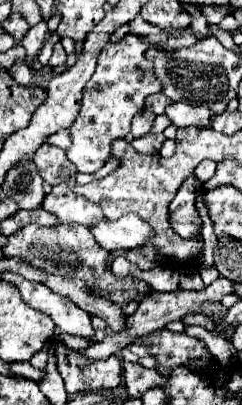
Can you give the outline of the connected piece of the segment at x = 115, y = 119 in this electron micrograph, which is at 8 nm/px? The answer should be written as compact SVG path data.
M164 30L168 34L166 42L150 44L142 36L128 32L120 42L110 42L102 54L98 56L98 66L90 82L86 84L86 106L80 110L80 118L70 126L72 146L68 148L68 160L78 168L78 172L94 174L98 172L112 152L112 142L118 138L126 138L130 132L132 118L144 108L144 100L156 92L162 92L160 80L154 76L154 62L146 60L144 54L150 48L160 50L180 50L192 46L198 38L192 30Z

